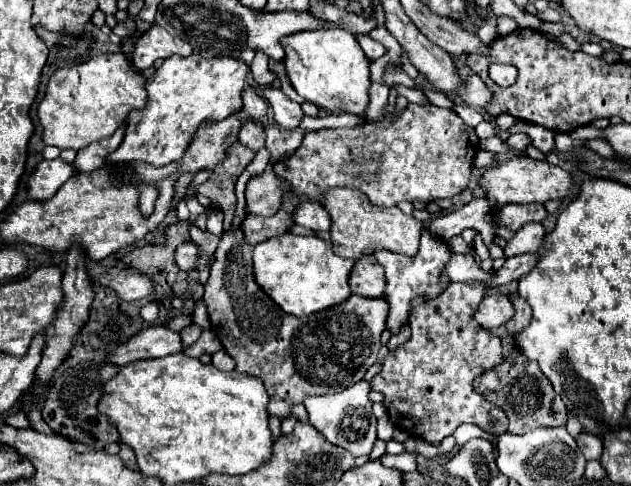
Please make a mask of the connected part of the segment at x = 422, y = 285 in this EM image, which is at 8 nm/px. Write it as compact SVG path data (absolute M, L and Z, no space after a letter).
M423 231L421 247L419 247L415 257L399 255L393 251L375 251L373 257L379 261L381 267L385 267L387 273L395 273L395 289L387 289L385 299L389 301L389 307L391 307L387 329L391 329L393 333L399 333L399 329L405 323L407 313L411 309L411 299L415 299L417 295L425 295L427 299L433 299L433 297L443 293L443 285L439 283L439 275L441 275L443 267L447 265L447 261L451 259L451 251L449 251L445 241L439 241L429 231Z

